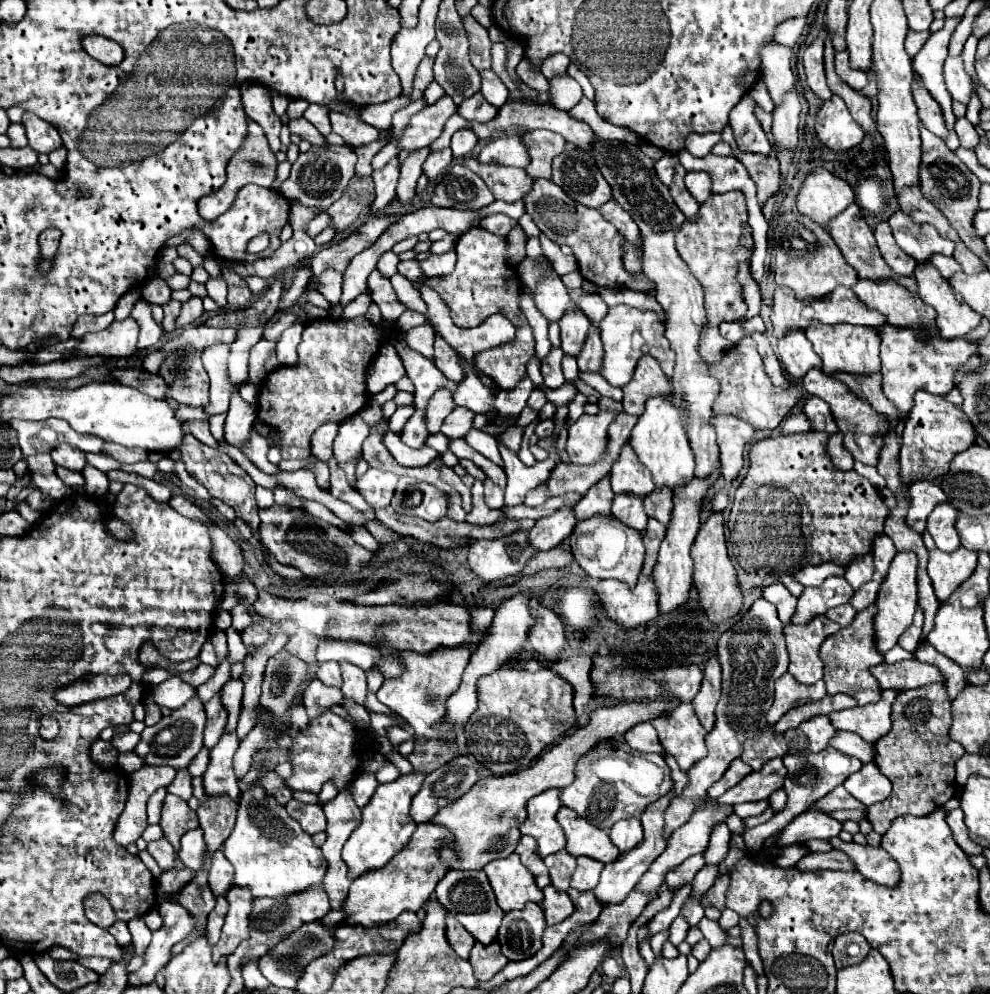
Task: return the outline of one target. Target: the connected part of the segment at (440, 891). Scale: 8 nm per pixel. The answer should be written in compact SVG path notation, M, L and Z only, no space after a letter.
M449 870L439 880L435 896L437 896L439 902L443 902L447 912L451 916L455 916L467 928L467 932L473 934L475 940L479 940L481 944L487 946L497 938L497 930L499 930L501 918L503 918L503 910L499 910L495 894L489 886L487 874L483 870Z

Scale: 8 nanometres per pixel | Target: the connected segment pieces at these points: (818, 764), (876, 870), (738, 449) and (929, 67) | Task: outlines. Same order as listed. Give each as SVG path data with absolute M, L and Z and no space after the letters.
M825 748L825 750L817 752L817 754L795 754L795 756L787 754L783 758L783 762L785 762L785 768L787 768L787 778L785 778L785 786L783 786L783 790L787 792L787 806L781 812L777 812L769 822L745 830L743 840L745 840L745 846L751 852L761 850L763 840L773 836L777 830L783 830L783 826L787 826L795 816L811 810L817 800L827 796L831 790L835 790L839 784L843 784L849 774L853 774L855 770L859 770L863 766L857 758L841 754L835 748Z
M831 838L829 842L833 844L833 848L843 850L855 862L857 870L865 878L869 878L881 886L891 886L891 888L899 886L901 868L882 847L862 846L855 842L847 844L847 842L841 842L839 838Z
M713 416L711 426L717 432L721 450L721 476L733 482L743 468L743 450L751 442L755 430L735 416Z
M947 20L947 24L939 32L933 32L931 38L927 40L927 44L921 48L921 52L913 58L915 72L919 72L919 76L923 78L923 84L927 84L927 90L931 92L931 96L939 102L939 106L943 110L943 120L945 120L947 130L949 130L945 144L951 150L959 148L959 138L953 130L957 118L955 118L953 108L951 108L951 104L953 104L951 94L947 92L945 82L943 82L943 64L947 58L947 46L949 46L951 34L957 28L957 24L959 24L959 20Z

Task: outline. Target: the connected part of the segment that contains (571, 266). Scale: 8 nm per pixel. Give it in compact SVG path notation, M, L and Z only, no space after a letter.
M539 234L539 240L541 240L541 246L543 246L543 250L545 250L545 256L551 260L553 268L559 276L578 269L576 258L573 255L563 254L563 252L559 250L559 246L557 246L553 240L549 240L545 234Z

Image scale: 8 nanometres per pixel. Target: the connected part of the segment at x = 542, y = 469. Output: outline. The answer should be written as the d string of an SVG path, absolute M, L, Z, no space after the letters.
M553 443L547 450L547 460L538 461L533 466L525 466L517 454L509 452L507 448L499 446L501 456L505 460L505 474L507 474L507 488L505 488L505 506L519 506L523 504L529 490L537 488L539 484L547 482L555 466L559 464L559 454Z

